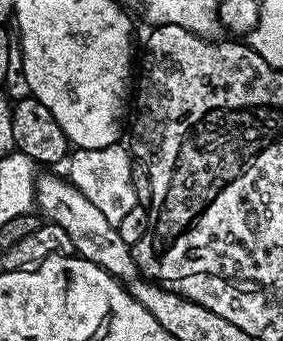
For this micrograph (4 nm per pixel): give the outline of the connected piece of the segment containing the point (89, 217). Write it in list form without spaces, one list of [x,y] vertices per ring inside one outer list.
[[[38,173],[35,206],[45,222],[53,222],[59,228],[63,228],[67,236],[71,236],[73,249],[80,257],[91,260],[91,264],[99,264],[99,268],[103,268],[124,283],[128,284],[138,277],[132,249],[123,244],[117,227],[107,224],[103,212],[99,212],[99,208],[95,208],[95,204],[91,204],[91,200],[87,200],[87,196],[79,192],[79,188],[71,185],[68,177],[61,175],[60,178],[57,174]]]

